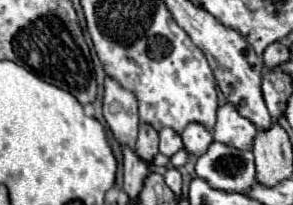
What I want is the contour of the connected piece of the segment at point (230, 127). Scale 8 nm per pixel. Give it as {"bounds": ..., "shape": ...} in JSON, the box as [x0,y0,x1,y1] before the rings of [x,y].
{"bounds":[214,102,256,148],"shape":[[[226,102],[224,106],[218,108],[218,120],[214,126],[214,140],[234,146],[234,148],[250,148],[252,138],[256,136],[256,126],[240,116],[240,112]]]}

